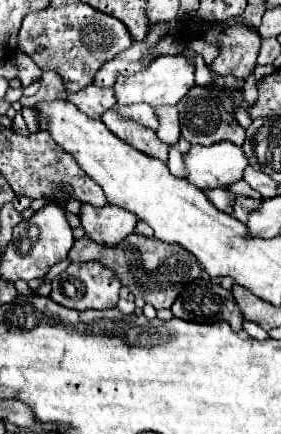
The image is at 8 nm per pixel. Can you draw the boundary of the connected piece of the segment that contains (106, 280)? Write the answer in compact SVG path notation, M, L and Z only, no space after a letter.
M91 261L91 263L71 263L61 275L57 275L53 279L53 291L51 291L51 299L63 307L69 309L109 309L115 307L119 301L119 289L121 283L115 277L115 273L111 273L111 269Z

